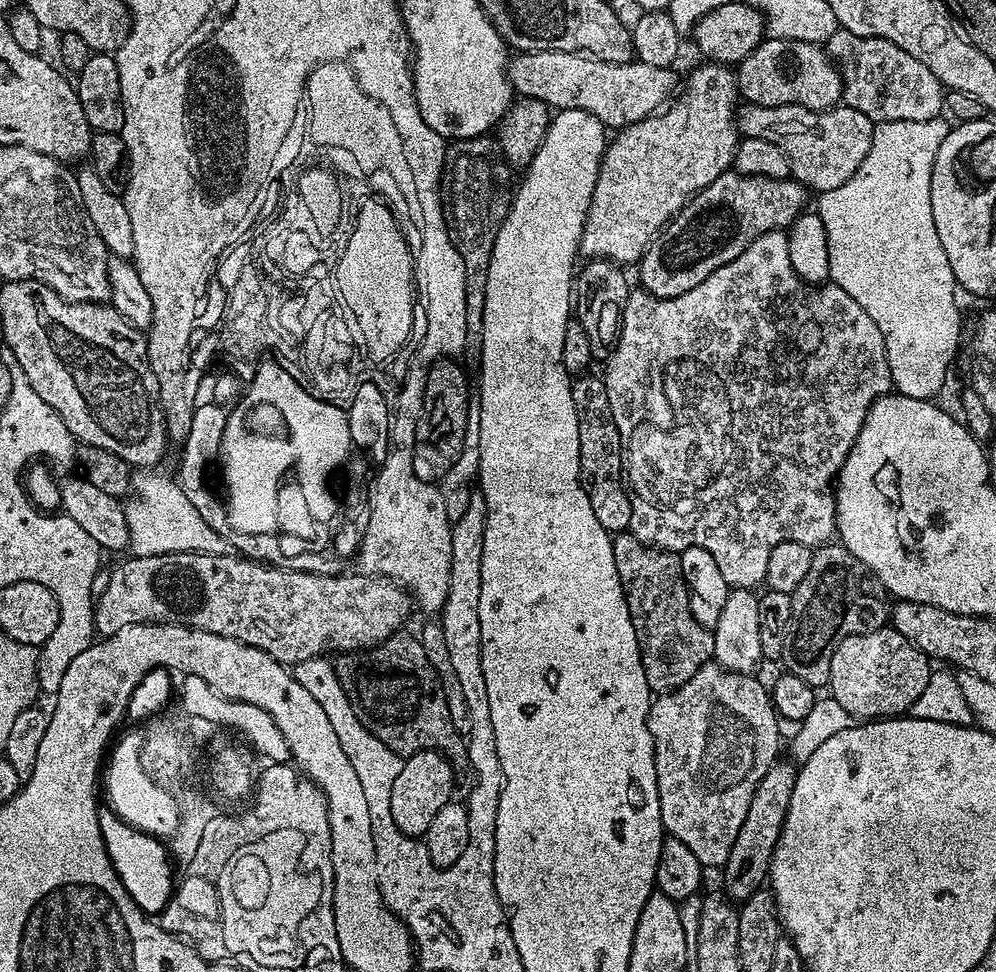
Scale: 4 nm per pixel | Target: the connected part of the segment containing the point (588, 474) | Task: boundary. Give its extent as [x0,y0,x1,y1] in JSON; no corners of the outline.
[573,374,632,534]

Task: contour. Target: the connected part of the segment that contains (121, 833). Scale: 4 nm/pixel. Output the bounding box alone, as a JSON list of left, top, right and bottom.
[104,823,174,914]

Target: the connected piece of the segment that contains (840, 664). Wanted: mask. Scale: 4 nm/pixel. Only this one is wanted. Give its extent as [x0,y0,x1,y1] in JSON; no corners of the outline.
[827,626,933,722]

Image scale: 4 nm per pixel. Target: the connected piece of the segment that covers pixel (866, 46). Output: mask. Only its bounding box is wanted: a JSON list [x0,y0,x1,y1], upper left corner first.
[826,28,945,124]

